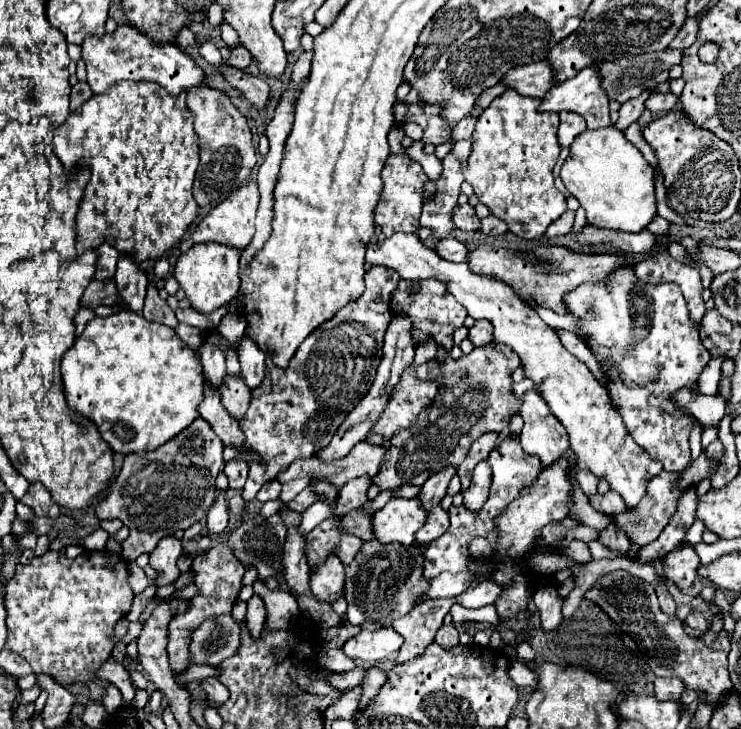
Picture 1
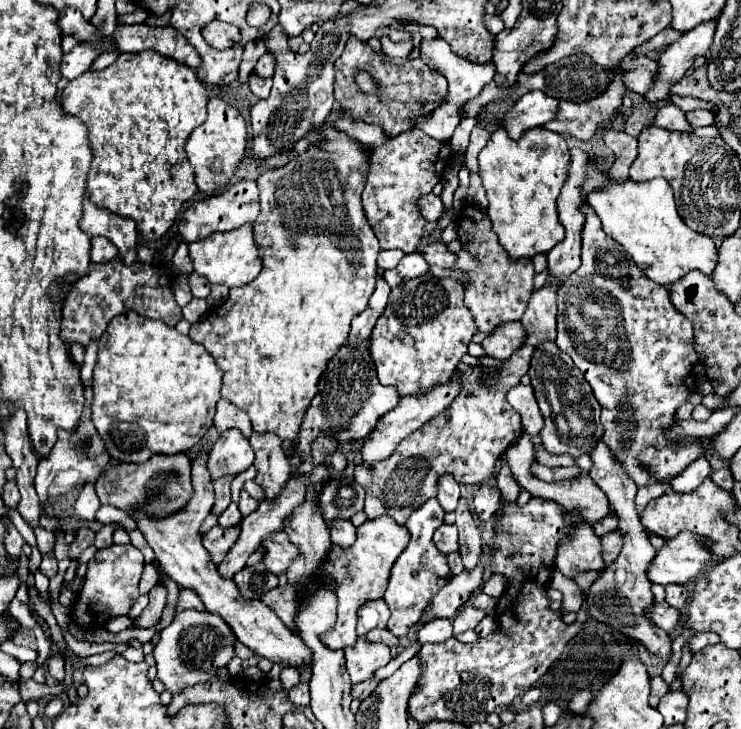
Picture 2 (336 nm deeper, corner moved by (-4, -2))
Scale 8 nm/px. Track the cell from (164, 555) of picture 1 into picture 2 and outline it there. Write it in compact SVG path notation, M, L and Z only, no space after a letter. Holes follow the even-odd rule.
M196 610L178 612L172 624L162 630L160 640L154 648L158 678L172 694L182 692L190 684L206 682L212 676L216 676L216 670L226 666L228 660L234 656L234 642L234 632L228 628L228 624L224 624L224 620L218 614Z

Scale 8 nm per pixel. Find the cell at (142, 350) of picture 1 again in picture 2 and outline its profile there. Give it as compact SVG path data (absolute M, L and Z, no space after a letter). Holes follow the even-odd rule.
M126 312L108 324L98 348L98 364L92 378L92 422L112 458L120 462L146 462L154 454L180 454L202 440L212 426L222 386L222 372L202 344L160 320Z

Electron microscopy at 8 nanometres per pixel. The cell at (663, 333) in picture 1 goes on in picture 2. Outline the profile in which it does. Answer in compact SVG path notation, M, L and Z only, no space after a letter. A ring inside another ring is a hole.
M588 160L586 180L580 188L582 202L580 210L586 216L582 228L582 266L558 288L558 338L556 346L568 354L576 368L584 374L586 382L592 386L596 400L602 406L602 424L604 424L604 442L614 452L616 460L624 466L628 476L638 484L646 486L652 482L652 476L638 462L638 454L642 448L656 444L658 448L668 442L686 444L696 438L676 438L668 440L666 430L674 424L674 412L686 398L694 392L696 380L690 376L692 364L698 362L698 354L694 350L694 332L688 318L684 318L670 302L668 290L652 280L648 280L642 270L632 262L632 258L616 244L610 236L604 236L600 228L600 218L586 204L584 196L588 192L596 192L596 188L604 188L606 176L596 168L592 160Z

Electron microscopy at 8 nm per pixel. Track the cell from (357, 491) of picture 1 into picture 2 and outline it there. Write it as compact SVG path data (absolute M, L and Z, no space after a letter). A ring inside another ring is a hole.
M424 274L420 278L408 280L406 284L400 284L390 292L388 306L384 314L378 318L376 328L370 336L370 356L376 366L376 376L380 384L394 386L398 390L398 396L410 396L418 394L420 390L432 388L436 384L444 384L452 378L458 362L468 352L468 344L472 342L472 336L478 332L476 322L470 314L470 310L462 302L464 288L454 278L434 278L430 274Z

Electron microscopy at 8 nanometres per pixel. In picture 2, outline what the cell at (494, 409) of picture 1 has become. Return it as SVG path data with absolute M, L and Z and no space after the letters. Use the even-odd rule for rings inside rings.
M544 286L532 294L528 308L522 316L522 326L526 328L526 344L508 360L504 366L492 374L492 368L480 370L466 364L458 364L458 372L462 372L464 386L460 396L446 408L436 420L424 424L424 428L416 430L388 460L380 460L376 464L356 464L354 480L366 490L366 516L392 516L398 524L406 524L410 512L420 508L428 498L436 496L436 480L442 474L452 474L458 484L480 484L492 478L496 462L512 446L520 434L522 424L520 416L508 404L506 394L510 388L520 384L520 378L528 372L532 352L536 344L544 340L554 340L557 336L557 303L556 290L552 286Z

